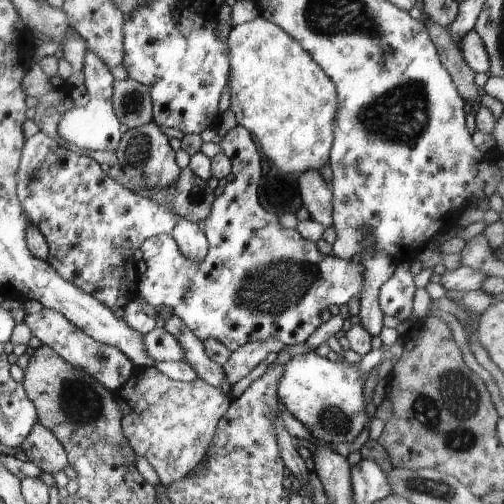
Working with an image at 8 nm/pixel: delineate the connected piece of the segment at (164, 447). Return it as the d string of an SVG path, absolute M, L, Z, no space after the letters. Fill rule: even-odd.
M154 367L136 368L126 384L115 391L115 395L118 396L117 404L124 413L123 432L133 444L133 451L148 460L165 487L184 478L199 465L216 436L220 420L231 406L230 398L226 396L224 390L214 388L200 378L189 383L175 381Z

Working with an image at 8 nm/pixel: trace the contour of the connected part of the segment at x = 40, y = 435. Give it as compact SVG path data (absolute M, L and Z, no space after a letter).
M40 423L30 431L28 438L20 445L28 461L35 464L42 472L54 475L69 465L67 452L51 430Z

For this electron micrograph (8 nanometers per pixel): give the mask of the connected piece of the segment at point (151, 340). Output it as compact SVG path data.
M156 327L144 335L145 347L155 362L158 361L184 361L184 347L172 336L165 327Z

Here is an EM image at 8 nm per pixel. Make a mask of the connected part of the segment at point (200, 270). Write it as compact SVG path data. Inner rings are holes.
M237 125L233 129L229 130L227 134L220 139L219 142L221 151L231 157L231 172L234 174L234 180L229 182L222 194L219 197L215 197L214 202L211 206L211 213L205 220L204 229L205 235L209 242L208 254L202 259L202 262L196 262L188 260L178 248L177 242L174 237L170 234L156 235L146 239L142 243L142 266L143 273L141 274L141 284L138 286L138 296L140 299L148 302L152 306L172 306L173 313L178 318L181 318L190 330L194 331L194 334L203 342L206 338L216 338L220 340L226 348L231 351L235 351L237 348L244 346L246 343L252 341L261 341L266 339L277 338L281 340L286 346L294 346L294 344L302 344L310 338L310 335L321 326L322 321L320 319L320 313L328 306L346 306L348 300L354 296L358 298L361 295L362 289L365 287L365 265L363 265L357 259L346 260L341 257L335 257L334 255L320 254L318 248L314 246L315 242L308 242L304 240L296 229L287 229L281 225L279 216L274 213L269 213L267 210L262 208L259 196L258 196L258 185L262 176L262 164L260 164L260 156L258 155L258 146L252 139L252 133L249 129L244 128L242 125Z

